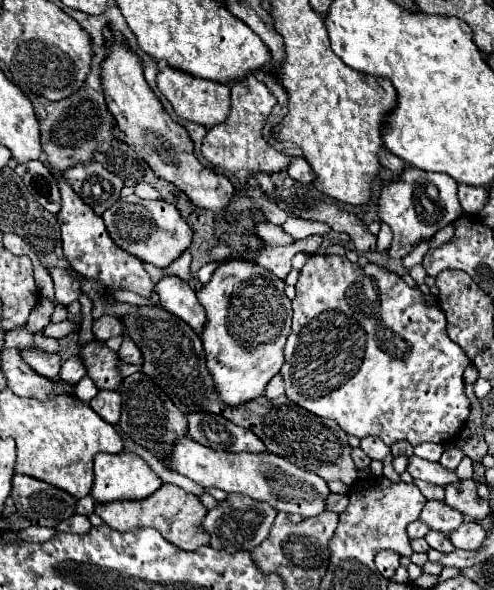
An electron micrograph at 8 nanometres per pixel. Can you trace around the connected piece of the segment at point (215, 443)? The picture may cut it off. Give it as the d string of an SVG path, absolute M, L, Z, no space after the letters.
M206 412L188 414L188 432L190 438L196 440L202 446L208 446L212 450L222 452L264 452L264 442L250 430L240 428L232 422L226 422L226 418L216 418Z

